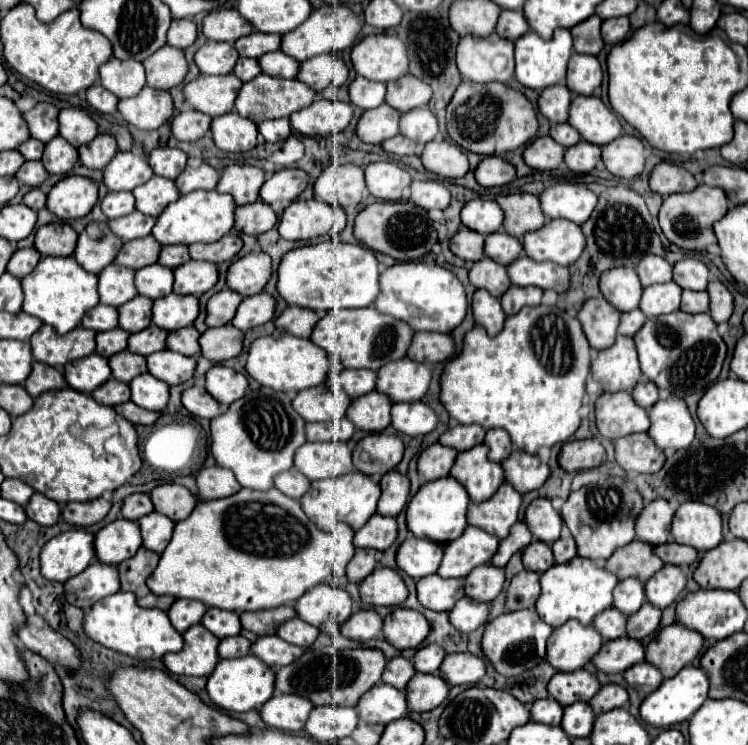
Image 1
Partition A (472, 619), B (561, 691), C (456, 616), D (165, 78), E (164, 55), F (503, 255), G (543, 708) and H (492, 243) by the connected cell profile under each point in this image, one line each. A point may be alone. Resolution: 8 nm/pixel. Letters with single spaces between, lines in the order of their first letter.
A C
B
D E
F H
G

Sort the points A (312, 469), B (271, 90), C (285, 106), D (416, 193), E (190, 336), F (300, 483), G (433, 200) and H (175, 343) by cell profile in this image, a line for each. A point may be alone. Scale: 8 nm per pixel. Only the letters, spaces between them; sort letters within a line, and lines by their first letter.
A
B C
D G
E H
F

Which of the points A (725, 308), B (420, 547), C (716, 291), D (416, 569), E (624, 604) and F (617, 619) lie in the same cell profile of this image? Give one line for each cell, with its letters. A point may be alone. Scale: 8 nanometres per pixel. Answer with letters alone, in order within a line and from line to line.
A C
B D
E
F

